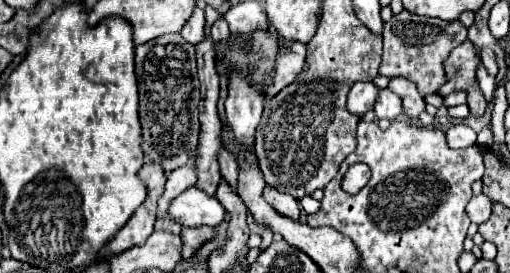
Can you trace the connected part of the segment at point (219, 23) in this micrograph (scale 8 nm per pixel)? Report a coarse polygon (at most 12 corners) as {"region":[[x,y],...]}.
{"region":[[215,20],[211,38],[215,42],[227,42],[229,26],[225,20]]}

